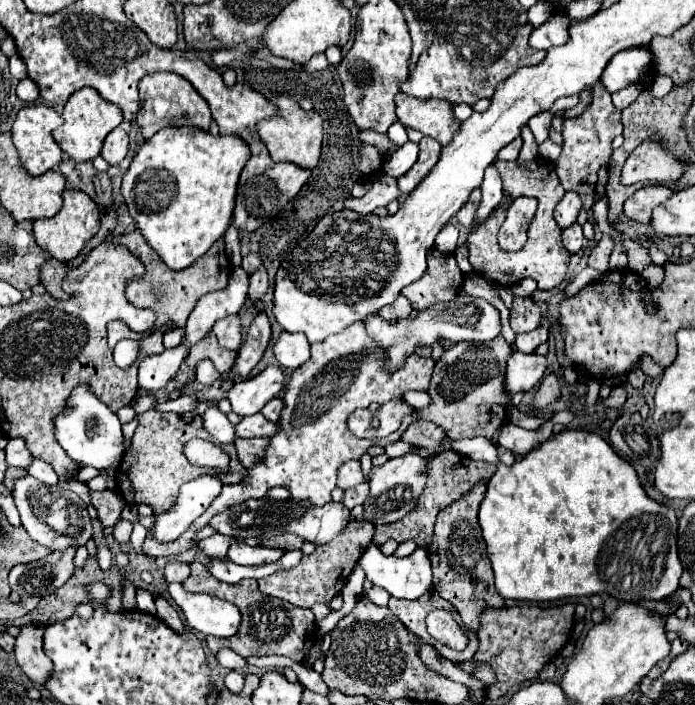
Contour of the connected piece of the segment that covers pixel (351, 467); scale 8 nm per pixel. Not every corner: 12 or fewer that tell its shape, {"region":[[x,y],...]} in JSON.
{"region":[[346,461],[338,471],[338,487],[362,483],[360,461]]}

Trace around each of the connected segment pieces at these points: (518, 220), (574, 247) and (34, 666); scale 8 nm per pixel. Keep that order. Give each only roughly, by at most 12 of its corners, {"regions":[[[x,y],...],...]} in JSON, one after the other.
{"regions":[[[516,197],[498,233],[502,251],[526,243],[538,209],[534,197]],[[578,223],[562,231],[562,243],[570,255],[584,245]],[[24,625],[14,647],[18,665],[36,687],[54,667],[42,651],[44,625]]]}

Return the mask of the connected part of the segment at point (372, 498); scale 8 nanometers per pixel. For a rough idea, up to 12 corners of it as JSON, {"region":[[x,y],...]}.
{"region":[[408,453],[370,471],[364,519],[394,523],[426,489],[428,457]]}

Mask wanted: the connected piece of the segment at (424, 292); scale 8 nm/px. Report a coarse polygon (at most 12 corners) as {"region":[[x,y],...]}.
{"region":[[436,247],[428,269],[402,289],[416,311],[454,301],[464,283],[452,253]]}

